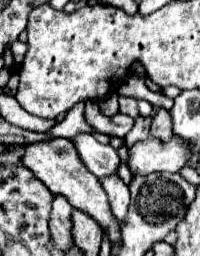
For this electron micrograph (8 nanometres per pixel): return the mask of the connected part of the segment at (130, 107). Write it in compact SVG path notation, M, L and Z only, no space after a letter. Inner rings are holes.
M120 95L118 97L118 103L120 103L120 113L126 113L126 115L130 115L130 117L138 117L140 113L138 113L138 101L134 99L134 97L124 97L124 95Z

